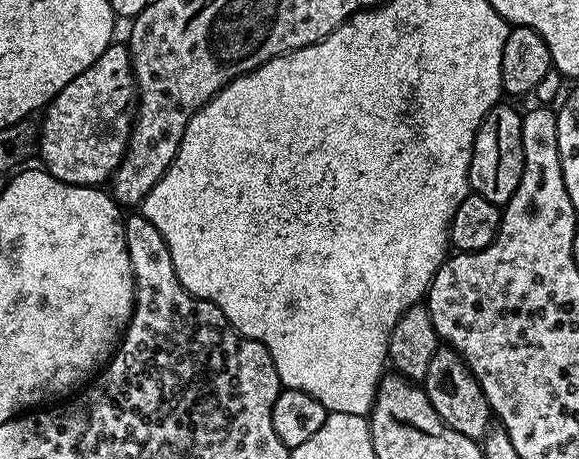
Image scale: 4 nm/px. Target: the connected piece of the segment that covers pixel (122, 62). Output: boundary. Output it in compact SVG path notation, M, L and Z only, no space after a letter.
M113 42L107 47L70 85L59 91L43 112L44 124L39 124L38 159L40 157L43 170L49 171L58 181L66 181L79 187L94 187L104 185L111 180L112 175L123 161L128 148L128 138L132 132L134 118L134 100L136 99L136 78L132 75L132 56L123 42Z

